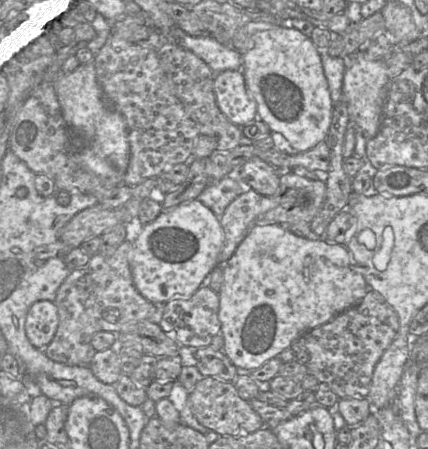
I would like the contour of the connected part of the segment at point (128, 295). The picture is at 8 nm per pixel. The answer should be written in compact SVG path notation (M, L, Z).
M124 240L112 254L92 255L82 267L70 269L69 274L56 292L54 304L58 309L58 328L52 341L44 348L44 353L52 360L67 365L89 365L93 348L91 340L98 331L120 332L133 322L154 317L156 306L136 289L129 265L132 243Z

